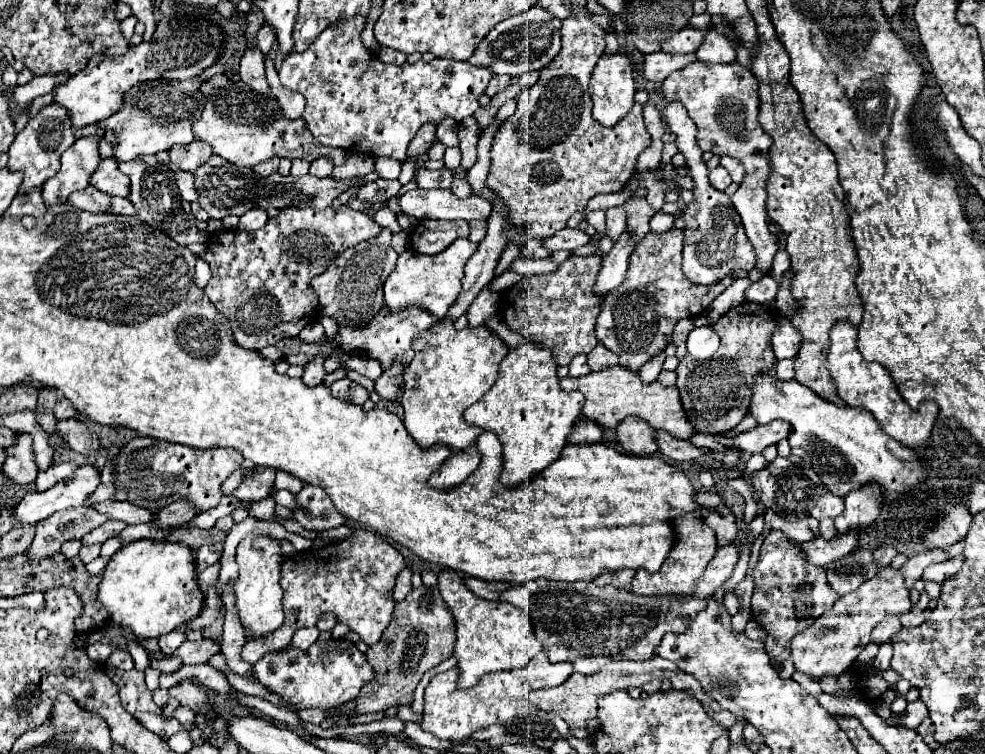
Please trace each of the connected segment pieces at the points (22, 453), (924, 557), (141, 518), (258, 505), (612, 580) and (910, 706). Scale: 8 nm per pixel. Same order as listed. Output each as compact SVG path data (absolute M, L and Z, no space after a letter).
M17 435L17 447L7 449L3 473L21 487L35 483L39 469L33 451L33 439L29 435Z
M935 549L935 551L925 551L925 553L919 553L915 557L911 557L903 567L901 567L901 573L905 577L905 585L911 589L915 585L915 581L921 579L923 575L923 569L931 563L939 563L939 561L949 561L951 555L947 551L941 551L941 549Z
M103 501L97 503L97 511L109 515L111 519L121 519L129 525L139 525L139 523L149 523L155 519L155 513L149 509L143 509L139 505L133 505L129 501Z
M265 497L261 501L255 501L249 509L249 515L255 519L263 519L263 521L273 521L273 509L275 509L275 501L273 497Z
M621 569L621 571L613 571L613 573L603 573L593 583L597 583L597 585L609 584L615 585L615 587L621 587L621 589L629 589L633 575L635 575L633 569Z
M923 701L907 703L907 713L905 713L905 717L903 717L903 721L905 721L907 727L917 729L925 717L927 717L927 707L925 707Z

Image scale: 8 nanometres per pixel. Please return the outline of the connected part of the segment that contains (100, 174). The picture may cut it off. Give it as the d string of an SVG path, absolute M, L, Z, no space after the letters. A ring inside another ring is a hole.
M103 159L91 177L91 185L107 195L129 197L129 177L117 169L113 159Z

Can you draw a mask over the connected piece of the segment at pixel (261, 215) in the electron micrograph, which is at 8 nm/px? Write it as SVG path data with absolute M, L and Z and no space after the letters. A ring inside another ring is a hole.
M255 207L255 209L245 211L245 213L239 217L239 225L237 225L237 229L239 229L239 231L257 231L257 229L265 227L267 219L269 219L267 213L265 213L263 209Z

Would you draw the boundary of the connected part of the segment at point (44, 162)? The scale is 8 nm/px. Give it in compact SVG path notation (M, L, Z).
M49 103L45 105L39 113L35 113L23 131L17 133L13 145L9 147L9 169L11 171L23 171L25 179L23 185L19 189L19 193L29 191L31 187L39 187L43 185L49 177L53 177L59 171L59 157L61 153L75 143L75 133L73 133L73 125L69 121L69 111L59 105L59 103Z

